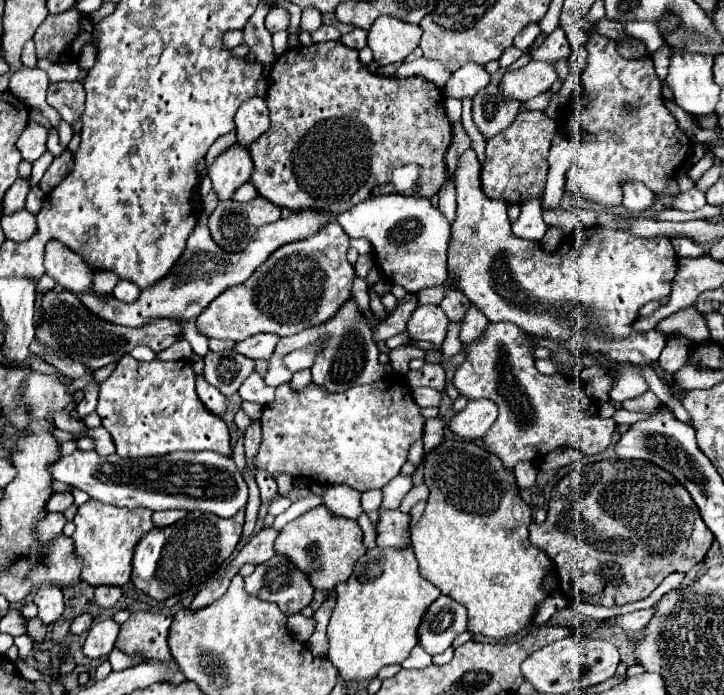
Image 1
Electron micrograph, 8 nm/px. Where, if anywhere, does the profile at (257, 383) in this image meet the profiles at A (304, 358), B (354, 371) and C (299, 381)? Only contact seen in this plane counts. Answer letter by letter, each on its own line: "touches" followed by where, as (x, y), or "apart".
A: apart
B: touches (267, 384)
C: apart

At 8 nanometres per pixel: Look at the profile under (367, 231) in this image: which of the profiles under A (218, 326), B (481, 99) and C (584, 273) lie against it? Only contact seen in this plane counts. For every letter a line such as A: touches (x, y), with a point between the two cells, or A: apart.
A: touches (342, 229)
B: apart
C: touches (447, 250)

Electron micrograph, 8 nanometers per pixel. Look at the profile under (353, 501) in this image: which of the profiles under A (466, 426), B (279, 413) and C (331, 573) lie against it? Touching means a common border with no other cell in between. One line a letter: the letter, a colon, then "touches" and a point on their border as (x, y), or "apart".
A: apart
B: touches (347, 485)
C: touches (337, 514)

